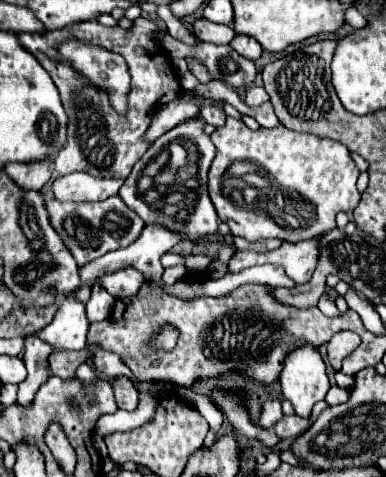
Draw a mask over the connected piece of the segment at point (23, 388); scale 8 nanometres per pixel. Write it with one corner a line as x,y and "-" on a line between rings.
27,337
25,339
25,353
23,353
23,361
25,361
25,367
29,371
27,379
19,385
19,397
17,397
17,403
21,405
29,405
37,393
37,389
49,379
49,363
47,363
47,357
53,349
39,341
39,337

